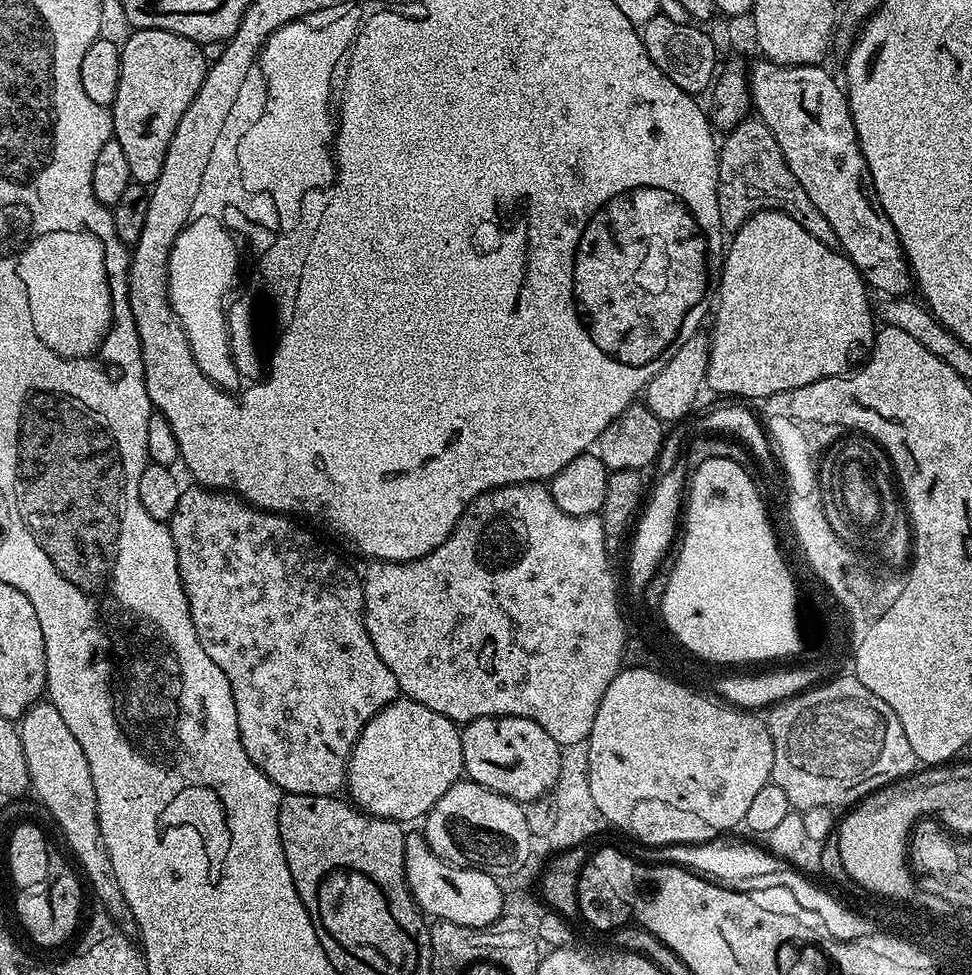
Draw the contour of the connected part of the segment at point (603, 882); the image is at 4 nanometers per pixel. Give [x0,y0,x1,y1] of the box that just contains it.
[578,848,638,933]

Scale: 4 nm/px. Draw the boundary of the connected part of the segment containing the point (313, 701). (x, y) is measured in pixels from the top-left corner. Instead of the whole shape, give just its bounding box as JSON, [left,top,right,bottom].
[170,486,401,796]

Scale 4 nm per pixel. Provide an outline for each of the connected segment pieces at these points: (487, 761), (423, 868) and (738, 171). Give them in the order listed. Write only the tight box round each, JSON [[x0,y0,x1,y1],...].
[[460,716,562,802],[404,831,505,928],[718,118,836,244]]

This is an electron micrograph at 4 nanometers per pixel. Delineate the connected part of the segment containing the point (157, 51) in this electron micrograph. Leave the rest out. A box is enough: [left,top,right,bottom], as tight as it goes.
[110,28,208,186]

